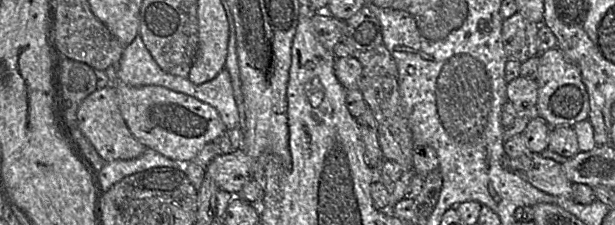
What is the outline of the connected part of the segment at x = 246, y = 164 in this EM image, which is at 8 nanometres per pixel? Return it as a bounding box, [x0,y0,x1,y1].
[206,149,254,196]

